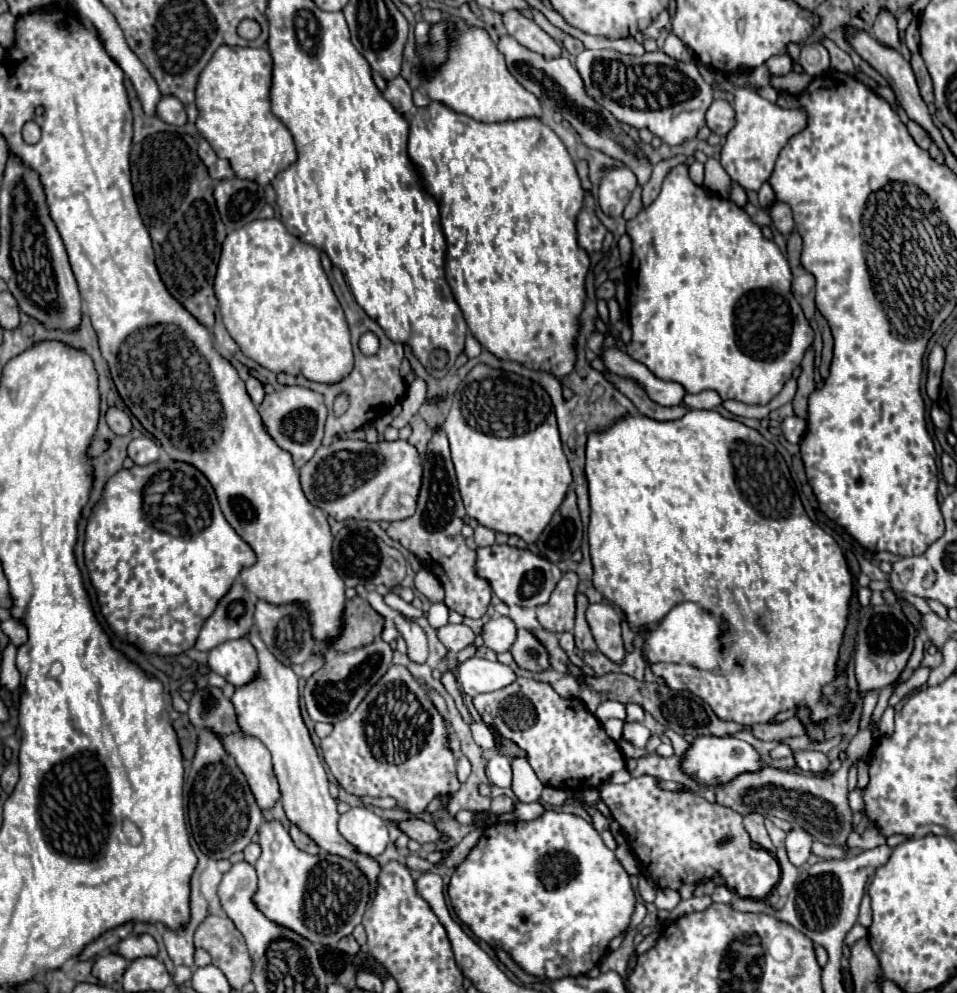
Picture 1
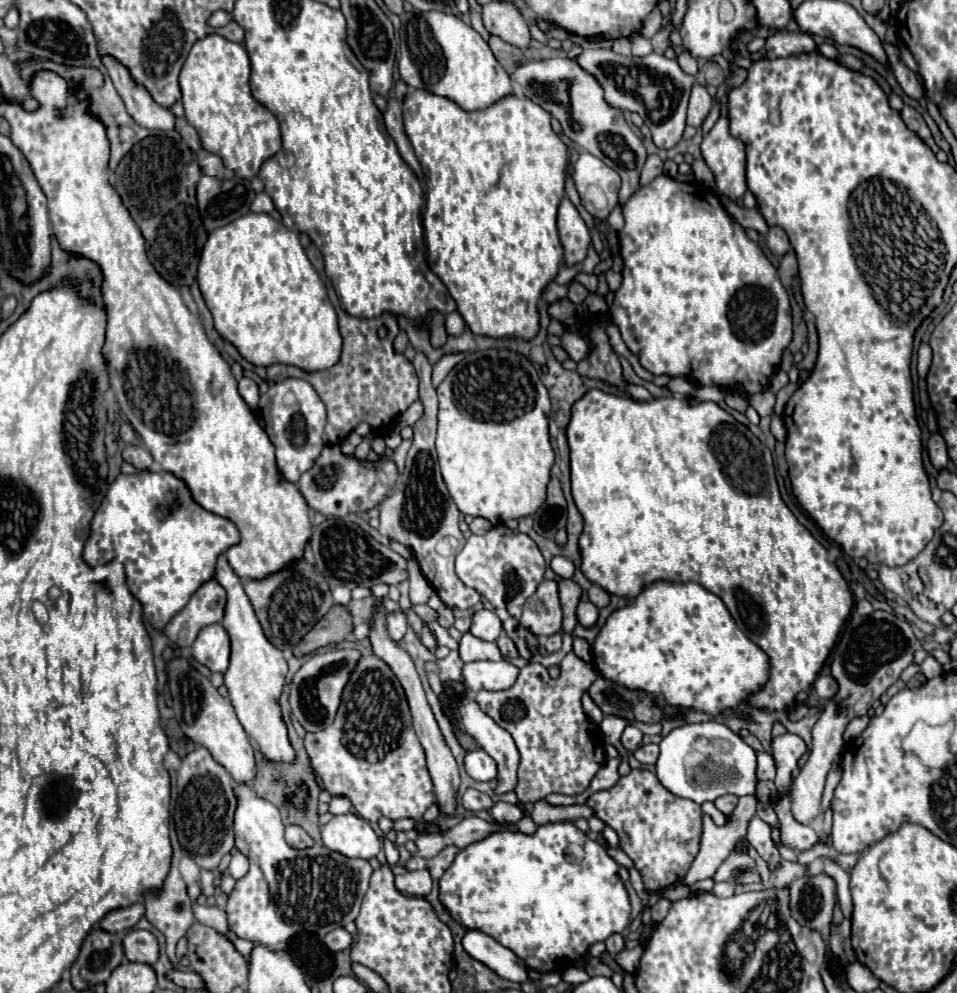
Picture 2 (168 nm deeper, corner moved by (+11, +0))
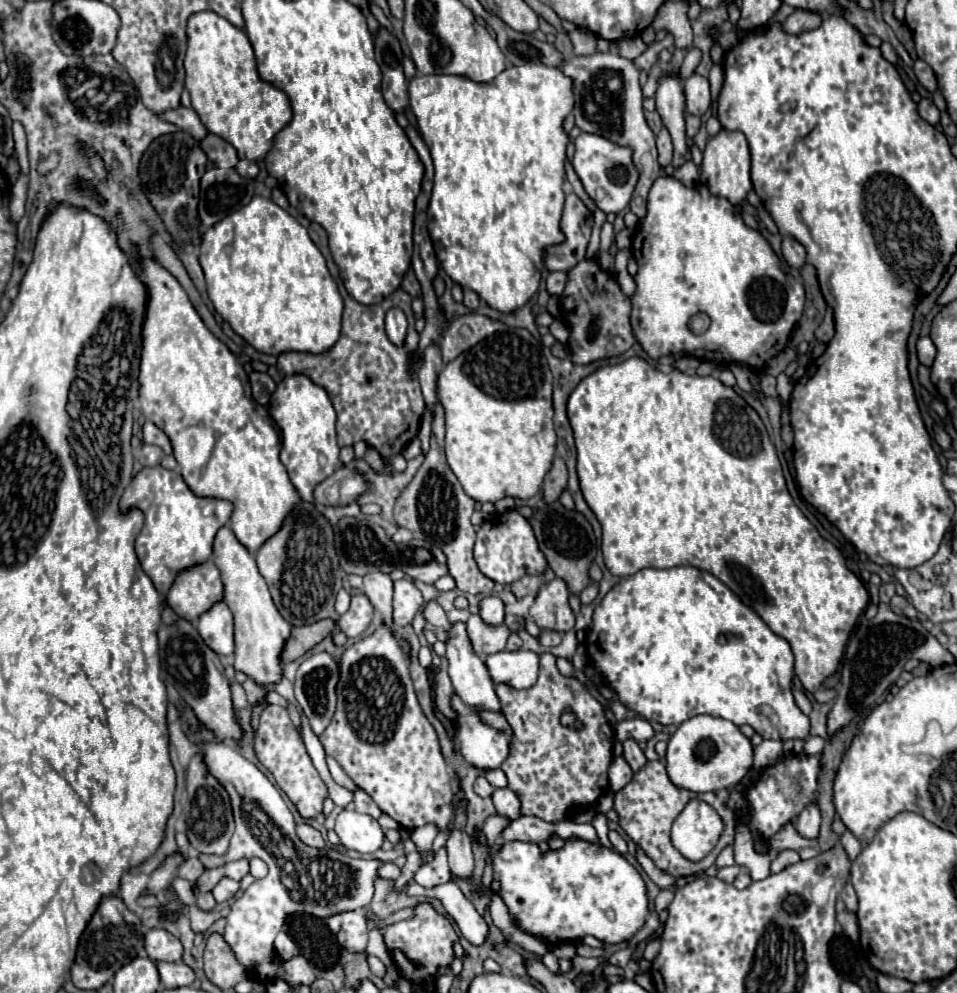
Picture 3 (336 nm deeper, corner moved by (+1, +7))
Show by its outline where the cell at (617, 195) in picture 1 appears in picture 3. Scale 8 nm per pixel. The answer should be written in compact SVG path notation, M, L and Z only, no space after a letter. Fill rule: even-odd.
M581 132L575 142L575 152L573 152L573 168L579 176L579 180L585 186L585 192L595 200L595 204L609 212L621 212L629 206L631 194L635 190L635 184L639 180L639 172L633 164L633 156L631 156L631 148L623 148L621 144L615 144L613 140L607 140L603 136L595 136L589 132ZM597 190L603 190L605 198L595 198Z

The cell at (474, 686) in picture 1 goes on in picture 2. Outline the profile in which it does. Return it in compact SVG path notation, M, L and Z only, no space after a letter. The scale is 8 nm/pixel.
M471 661L463 665L463 683L471 695L481 689L509 689L519 675L519 669L509 661Z

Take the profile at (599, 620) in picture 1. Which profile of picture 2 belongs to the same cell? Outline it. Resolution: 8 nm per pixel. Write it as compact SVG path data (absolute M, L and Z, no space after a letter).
M581 601L579 607L577 607L577 619L579 623L585 627L585 629L591 629L597 625L597 619L599 619L599 609L589 603L589 601Z

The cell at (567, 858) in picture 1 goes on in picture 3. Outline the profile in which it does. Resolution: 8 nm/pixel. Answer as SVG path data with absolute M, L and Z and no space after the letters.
M571 838L557 852L541 854L537 844L531 842L505 842L493 856L493 878L501 882L501 898L509 914L517 918L521 928L549 944L577 942L581 936L595 936L603 944L621 944L633 938L645 924L649 914L647 888L641 874L615 850L585 840Z

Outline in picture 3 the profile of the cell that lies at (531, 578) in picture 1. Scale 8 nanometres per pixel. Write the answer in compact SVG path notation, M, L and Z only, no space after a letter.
M515 510L505 514L493 514L481 524L477 532L477 542L475 542L475 560L479 564L479 570L487 578L503 586L519 580L525 574L545 572L547 568L547 560L537 546L531 524Z

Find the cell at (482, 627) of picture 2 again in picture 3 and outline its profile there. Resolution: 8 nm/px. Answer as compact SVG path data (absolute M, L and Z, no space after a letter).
M487 596L479 602L479 616L487 622L487 624L503 624L505 618L505 606L501 602L501 598L497 596Z

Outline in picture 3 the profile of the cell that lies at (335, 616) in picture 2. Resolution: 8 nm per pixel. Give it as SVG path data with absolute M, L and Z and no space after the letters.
M319 620L319 622L309 624L309 626L293 628L291 636L283 648L283 664L297 660L307 650L317 646L325 636L329 636L333 632L333 628L335 628L333 620Z

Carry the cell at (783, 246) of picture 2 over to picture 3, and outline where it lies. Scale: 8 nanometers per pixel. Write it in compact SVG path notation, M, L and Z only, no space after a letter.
M785 236L783 244L781 244L781 250L783 250L783 258L787 260L789 266L793 266L797 270L803 268L803 264L805 264L805 248L797 240Z

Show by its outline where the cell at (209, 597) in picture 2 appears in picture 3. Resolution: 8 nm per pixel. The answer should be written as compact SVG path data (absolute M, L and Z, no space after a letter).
M211 560L179 572L167 594L167 602L177 612L177 616L191 622L195 622L221 598L223 584L219 570Z

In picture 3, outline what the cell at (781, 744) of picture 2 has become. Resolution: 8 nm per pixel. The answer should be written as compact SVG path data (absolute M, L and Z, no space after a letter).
M675 566L675 568L667 568L667 570L657 570L657 568L645 568L639 570L633 576L621 578L609 592L607 596L599 602L599 606L593 612L593 622L591 628L587 632L585 638L585 648L587 648L587 666L585 666L585 676L591 680L591 684L595 688L599 686L607 686L611 688L619 702L633 710L635 714L639 714L641 718L649 720L649 722L659 722L659 724L683 724L685 720L697 716L697 714L709 714L715 718L725 718L729 722L733 722L735 726L741 724L749 724L757 734L761 734L765 740L791 740L791 738L805 738L809 736L809 716L805 716L799 706L795 704L793 692L791 692L791 684L793 684L793 652L791 646L785 638L777 636L749 606L745 606L719 578L715 578L711 572L703 572L699 568L693 566Z

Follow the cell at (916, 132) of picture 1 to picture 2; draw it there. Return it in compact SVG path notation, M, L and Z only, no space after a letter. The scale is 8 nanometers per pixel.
M905 105L903 109L901 109L901 119L905 121L905 125L909 127L909 131L913 131L919 139L929 139L931 137L931 131L929 131L929 127L925 125L924 118L913 109L913 107L909 107L909 105Z

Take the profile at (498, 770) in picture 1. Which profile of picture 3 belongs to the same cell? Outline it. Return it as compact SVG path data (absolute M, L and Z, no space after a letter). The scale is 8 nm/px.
M455 692L451 696L451 710L457 718L457 746L463 758L475 768L499 768L509 756L509 738L485 724L481 712L463 704Z

